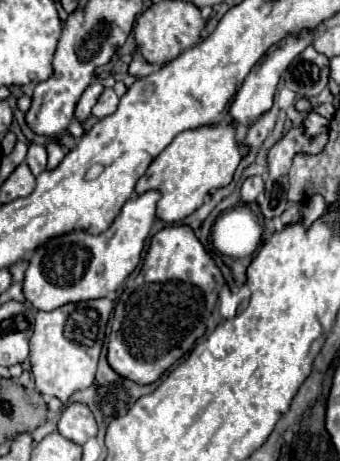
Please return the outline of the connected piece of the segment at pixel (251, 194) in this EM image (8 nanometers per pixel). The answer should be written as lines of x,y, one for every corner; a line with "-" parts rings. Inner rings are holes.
259,175
249,177
249,179
245,179
245,183
241,187
241,201
253,203
261,191
263,191
263,179

